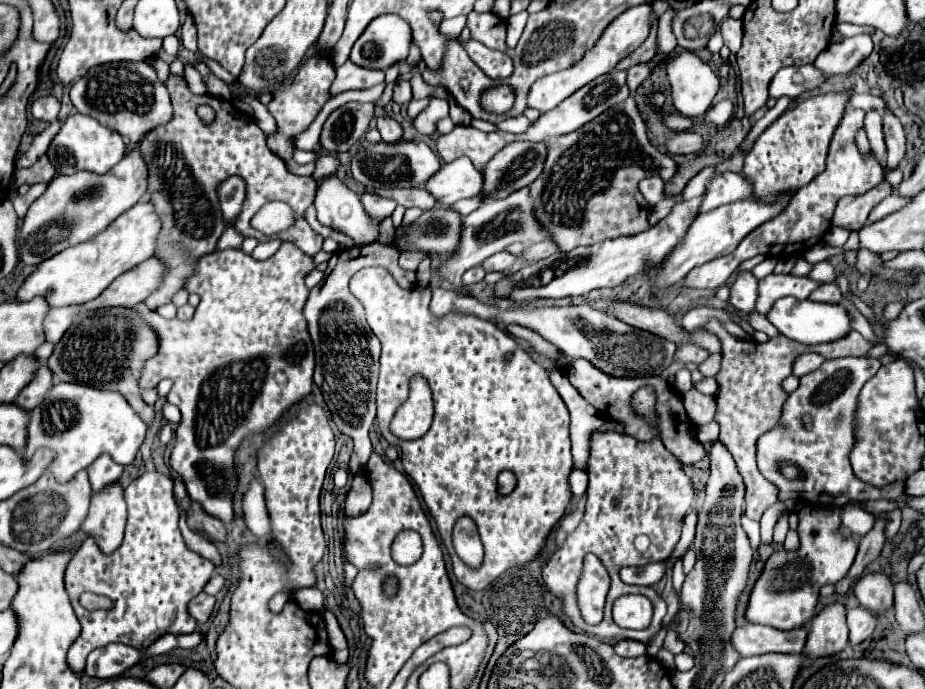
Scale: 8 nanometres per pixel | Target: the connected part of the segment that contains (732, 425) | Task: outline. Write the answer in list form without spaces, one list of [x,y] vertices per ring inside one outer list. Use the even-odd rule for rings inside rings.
[[[718,326],[718,338],[722,340],[722,370],[718,374],[718,412],[716,420],[720,422],[720,438],[722,444],[728,448],[737,465],[738,472],[746,484],[746,510],[744,514],[752,520],[760,520],[762,512],[770,506],[770,482],[762,476],[756,463],[756,442],[758,438],[772,430],[780,420],[782,404],[786,402],[788,394],[782,390],[782,380],[792,374],[792,364],[798,356],[806,352],[822,354],[824,358],[844,358],[844,356],[864,356],[870,350],[870,342],[862,338],[858,332],[850,332],[844,340],[836,340],[832,344],[818,344],[806,346],[798,344],[796,340],[786,340],[786,336],[770,338],[766,344],[754,340],[738,340],[730,336],[722,326]]]

